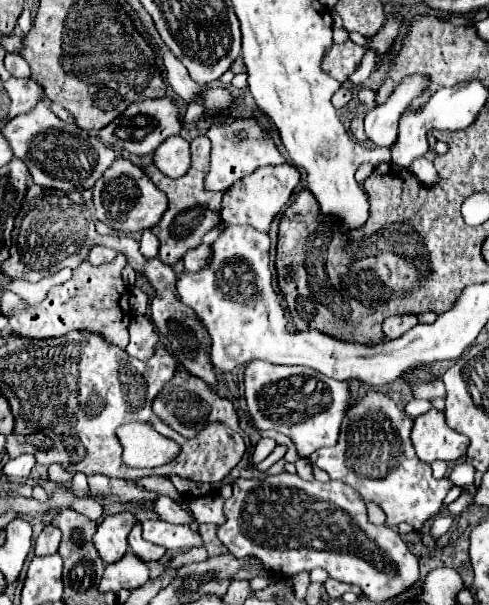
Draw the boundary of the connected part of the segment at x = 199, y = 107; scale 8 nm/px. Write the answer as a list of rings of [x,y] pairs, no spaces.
[[[200,101],[200,103],[190,103],[190,105],[188,105],[188,111],[186,111],[184,119],[182,119],[182,123],[184,123],[184,125],[188,125],[188,123],[198,123],[204,113],[206,113],[206,105],[204,105],[202,101]]]

